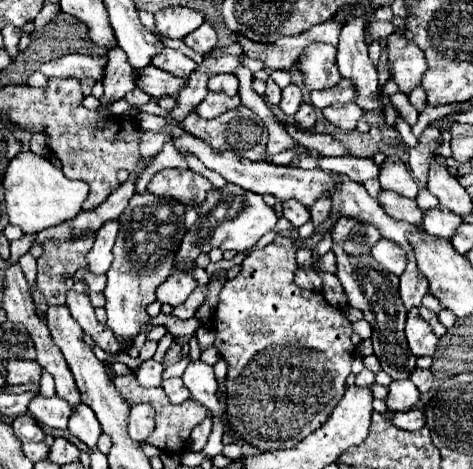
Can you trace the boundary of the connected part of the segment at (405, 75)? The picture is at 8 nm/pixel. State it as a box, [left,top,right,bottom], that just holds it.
[386,32,426,94]

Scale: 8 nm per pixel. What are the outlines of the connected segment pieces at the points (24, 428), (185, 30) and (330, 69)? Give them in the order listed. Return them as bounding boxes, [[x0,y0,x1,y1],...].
[[12,414,44,442],[154,6,204,38],[296,44,342,90]]

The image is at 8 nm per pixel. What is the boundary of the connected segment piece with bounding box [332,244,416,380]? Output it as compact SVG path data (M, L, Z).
M332 244L332 252L336 254L336 264L338 264L336 276L346 290L348 304L360 308L364 312L364 320L370 322L370 326L372 326L374 356L380 360L382 370L392 380L408 378L410 372L416 368L416 358L412 356L412 352L408 352L408 342L404 340L406 308L404 308L404 304L400 304L398 278L394 274L390 274L382 264L378 264L370 254L350 256L338 244Z

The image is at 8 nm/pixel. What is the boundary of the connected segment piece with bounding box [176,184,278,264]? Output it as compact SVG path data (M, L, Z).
M226 184L224 188L218 188L206 194L204 202L200 204L198 220L180 242L180 248L176 252L176 264L196 260L198 254L210 252L210 248L244 252L252 248L266 232L270 232L276 226L276 222L278 222L278 216L270 206L264 204L260 194L244 190L236 184Z

